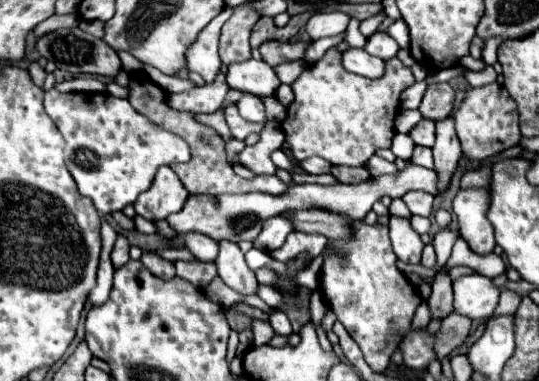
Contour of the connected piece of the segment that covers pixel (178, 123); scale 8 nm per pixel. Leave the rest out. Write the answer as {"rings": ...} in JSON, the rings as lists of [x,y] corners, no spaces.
{"rings":[[[134,74],[130,80],[130,104],[142,112],[144,116],[148,116],[150,122],[158,124],[160,128],[166,128],[168,132],[178,134],[188,146],[190,146],[190,162],[186,164],[174,164],[172,170],[178,174],[178,178],[182,180],[184,188],[190,194],[210,194],[210,196],[220,196],[220,194],[244,194],[244,192],[266,192],[266,194],[282,194],[286,192],[286,184],[278,178],[278,176],[254,176],[252,180],[242,180],[240,176],[234,174],[232,166],[226,160],[226,152],[224,152],[224,140],[218,138],[216,130],[210,126],[204,126],[200,122],[194,120],[194,114],[190,112],[176,112],[166,104],[166,94],[152,84],[146,76],[142,74]]]}

